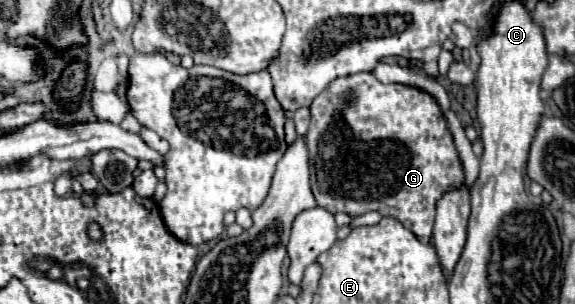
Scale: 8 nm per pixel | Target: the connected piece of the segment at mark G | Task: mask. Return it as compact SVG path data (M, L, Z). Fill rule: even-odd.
M360 72L360 74L336 78L324 92L320 92L316 96L316 100L310 106L310 112L312 112L312 122L310 122L310 128L308 128L308 134L306 136L308 136L308 150L310 150L310 176L314 174L314 178L316 178L316 186L312 186L312 192L316 196L318 206L328 208L328 212L332 212L332 214L346 212L352 218L354 216L360 216L360 214L366 214L370 210L376 210L382 216L390 216L390 218L400 220L410 232L416 234L416 238L420 242L428 244L430 238L432 238L432 226L434 226L434 214L436 214L436 200L440 200L440 196L446 190L458 188L464 182L464 170L462 170L462 164L460 164L460 158L458 158L458 150L454 146L452 134L448 130L446 118L444 118L438 102L428 92L418 90L414 86L406 86L406 84L382 84L372 72Z

